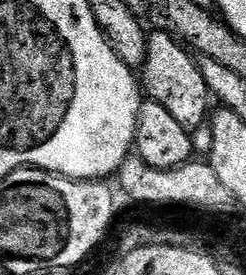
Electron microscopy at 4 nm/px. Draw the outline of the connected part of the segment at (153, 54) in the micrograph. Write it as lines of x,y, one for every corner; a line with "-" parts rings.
151,32
146,38
146,62
140,70
140,81
144,86
145,96
160,103
160,107
166,108
180,123
180,127
197,131
201,125
203,128
207,124
208,114
212,109
210,89
204,83
201,64
181,41
169,32
161,32

